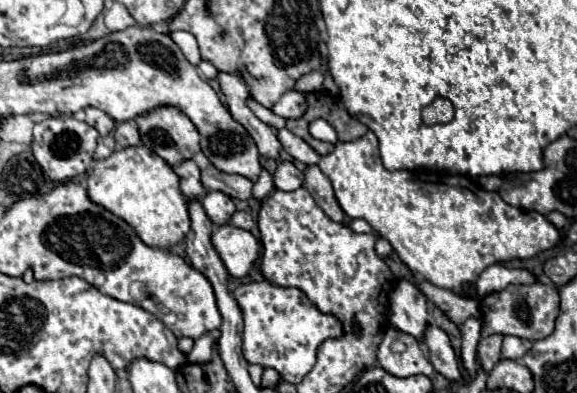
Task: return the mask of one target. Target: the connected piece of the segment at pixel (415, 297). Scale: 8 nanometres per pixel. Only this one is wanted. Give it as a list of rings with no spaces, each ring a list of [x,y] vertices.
[[[409,280],[397,282],[389,310],[391,310],[389,322],[395,330],[405,332],[417,340],[425,340],[425,330],[429,326],[427,298],[415,284],[411,284]]]

